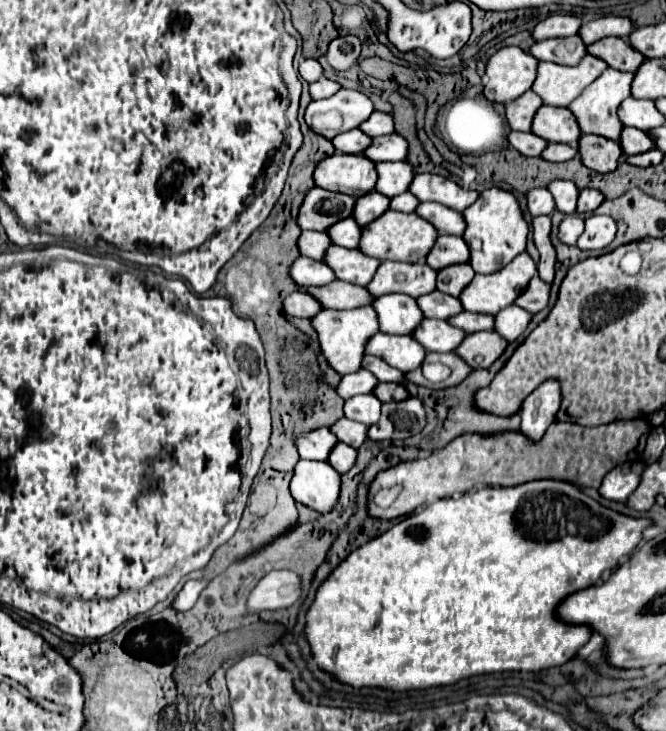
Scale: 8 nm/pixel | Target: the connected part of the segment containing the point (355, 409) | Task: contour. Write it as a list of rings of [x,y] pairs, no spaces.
[[[375,394],[359,396],[359,398],[349,398],[345,402],[345,416],[355,420],[355,422],[365,422],[367,426],[379,422],[381,418],[381,402]]]

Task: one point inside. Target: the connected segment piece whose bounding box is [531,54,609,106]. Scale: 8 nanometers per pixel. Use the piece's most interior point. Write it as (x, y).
(558, 85)

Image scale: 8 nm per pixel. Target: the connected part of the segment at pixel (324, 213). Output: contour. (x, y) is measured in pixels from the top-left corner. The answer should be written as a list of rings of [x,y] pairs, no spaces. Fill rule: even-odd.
[[[313,188],[299,210],[299,226],[303,230],[329,230],[343,218],[349,218],[355,208],[355,198],[341,192]]]

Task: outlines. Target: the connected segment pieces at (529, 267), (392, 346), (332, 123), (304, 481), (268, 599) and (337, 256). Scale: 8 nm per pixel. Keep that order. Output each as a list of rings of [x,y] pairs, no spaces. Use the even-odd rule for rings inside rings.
[[[523,252],[519,254],[513,262],[509,262],[503,270],[493,272],[493,274],[475,274],[475,278],[471,280],[471,284],[463,290],[463,294],[459,296],[463,302],[463,308],[469,312],[479,312],[479,314],[497,314],[499,310],[511,306],[527,288],[529,280],[537,274],[537,264],[533,262],[533,258]]]
[[[379,332],[371,342],[367,342],[367,354],[383,358],[397,370],[411,372],[423,364],[427,350],[413,336],[391,336]]]
[[[339,90],[335,96],[315,100],[307,106],[305,122],[325,138],[335,138],[347,130],[359,128],[373,112],[373,102],[357,90]]]
[[[301,460],[295,466],[291,480],[291,494],[297,502],[309,506],[319,514],[331,512],[341,494],[341,474],[329,462]]]
[[[293,570],[269,572],[251,592],[247,606],[249,612],[289,608],[301,598],[301,578]]]
[[[331,246],[325,262],[335,270],[335,274],[339,274],[339,280],[359,286],[367,286],[381,266],[381,260],[343,246]]]

